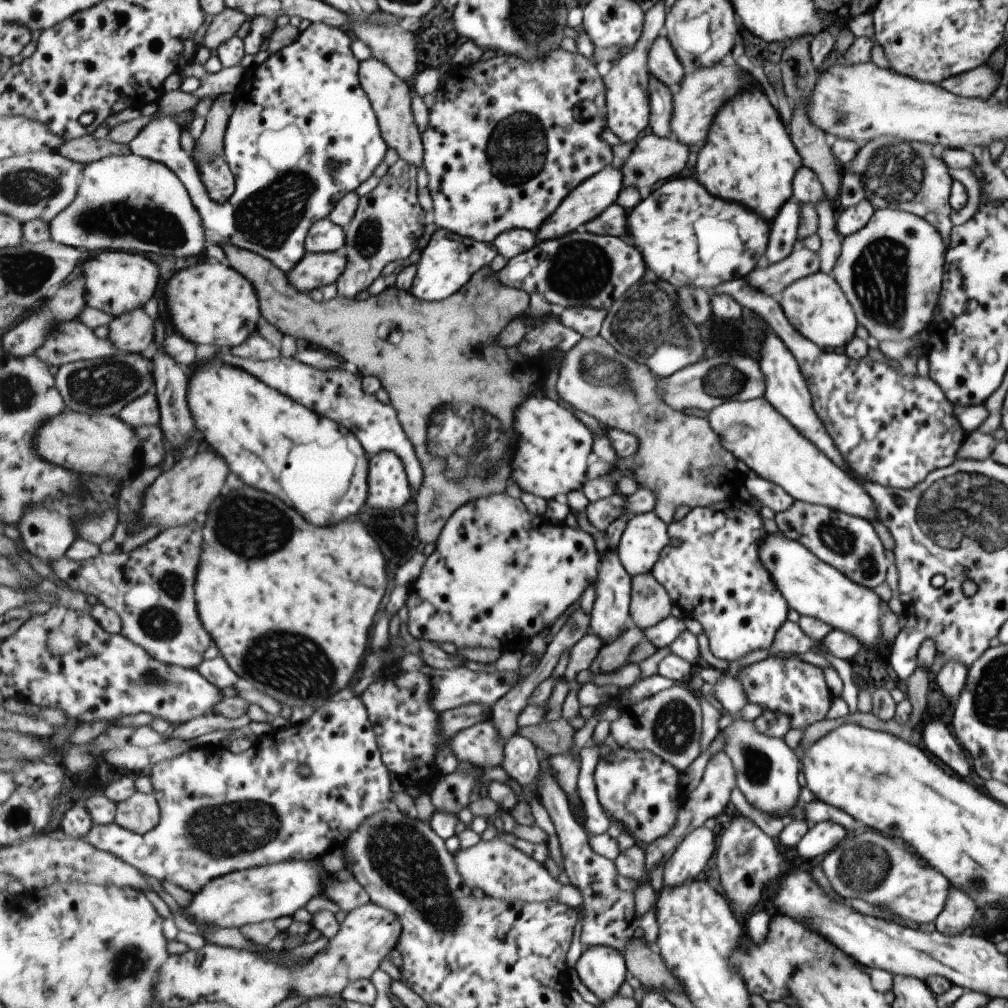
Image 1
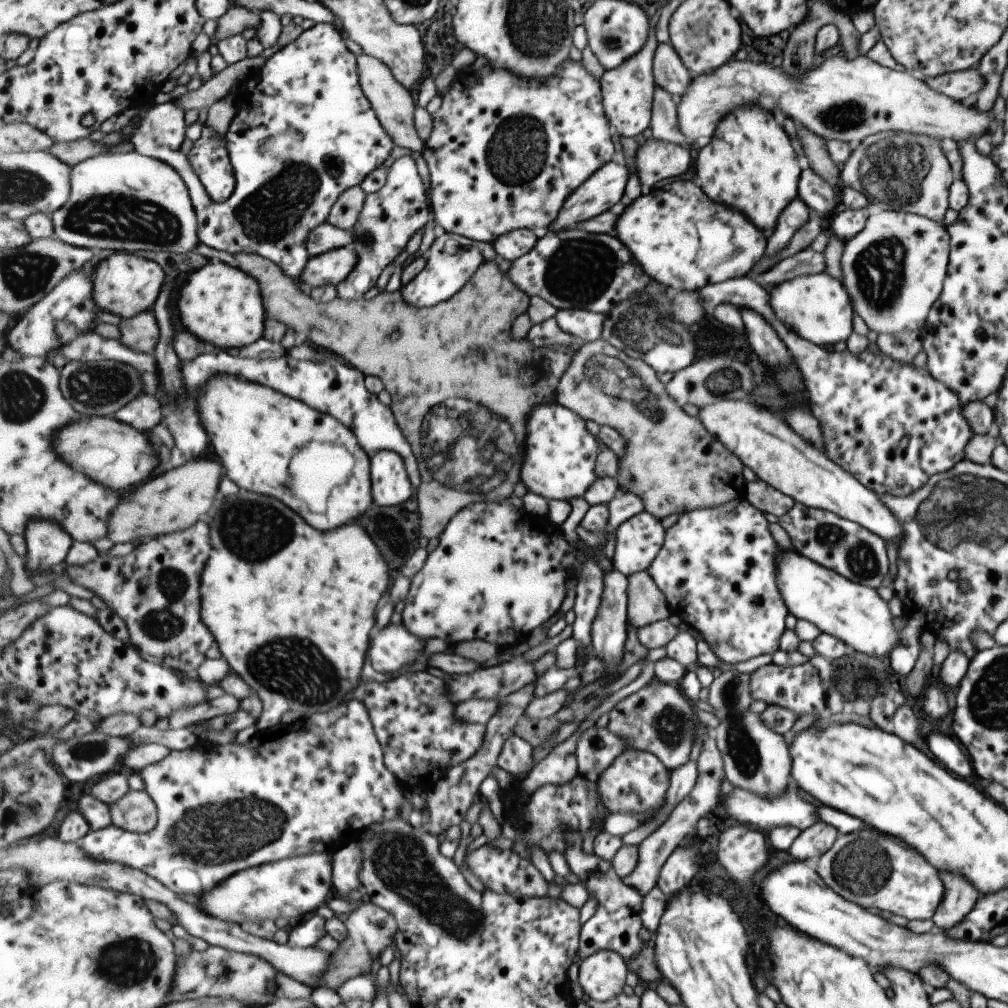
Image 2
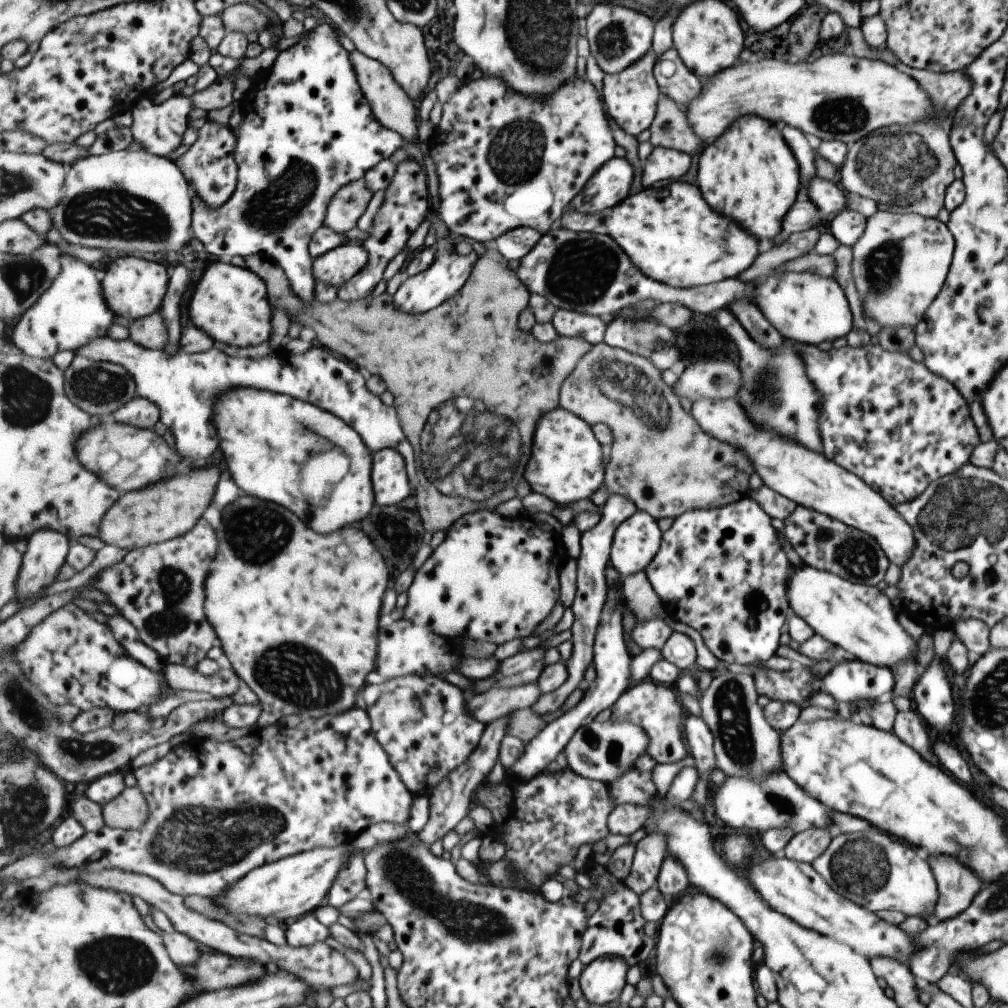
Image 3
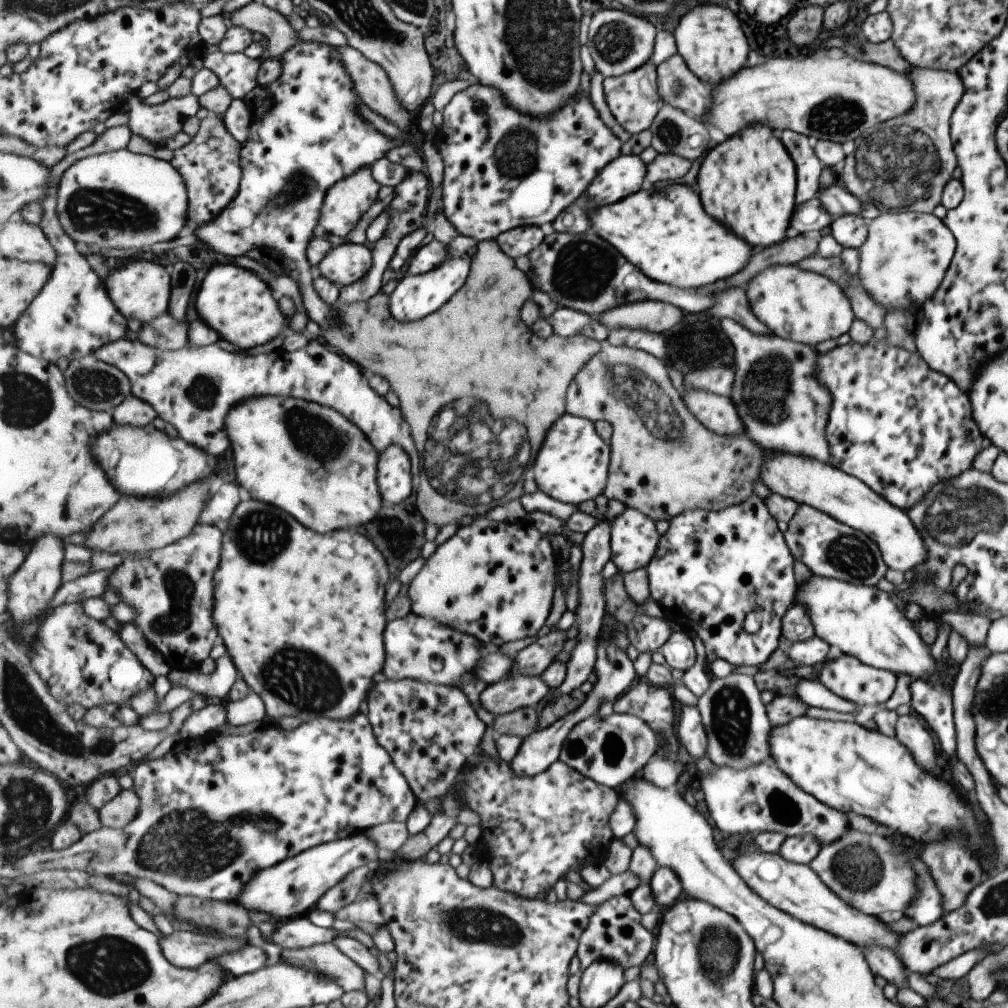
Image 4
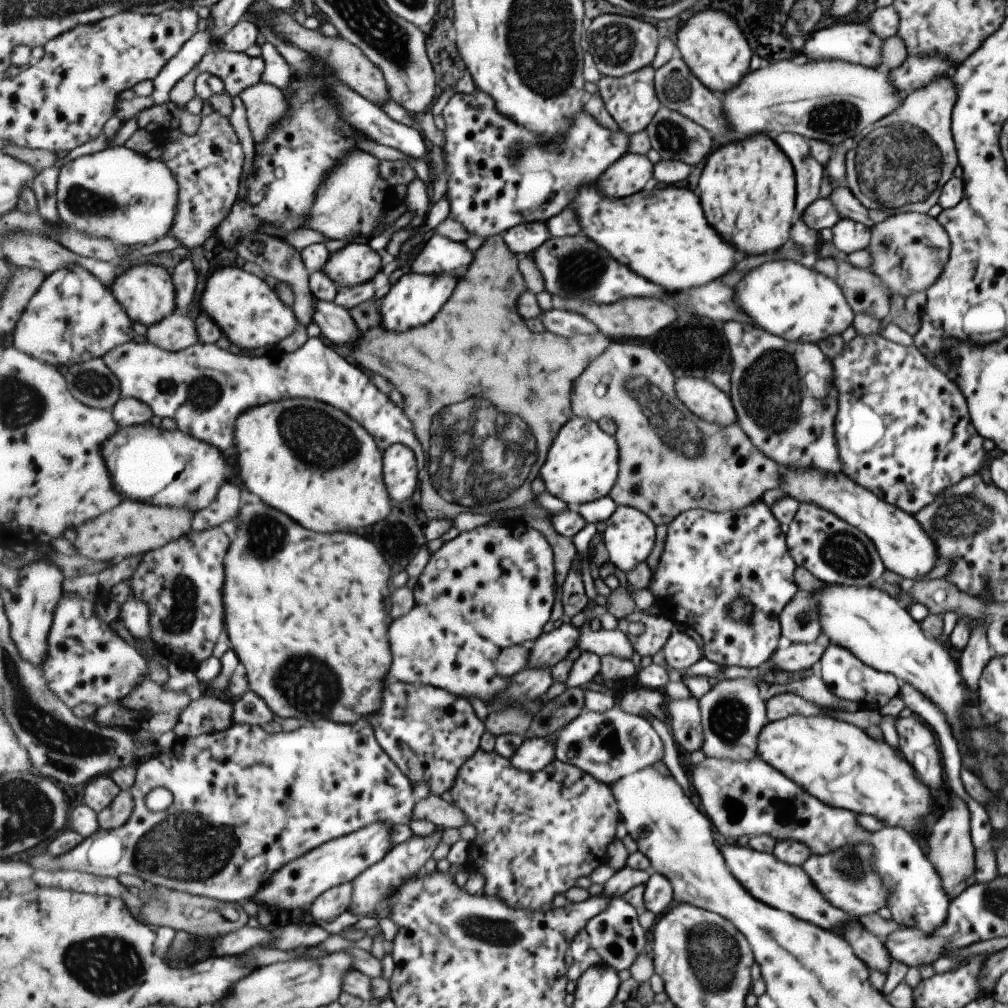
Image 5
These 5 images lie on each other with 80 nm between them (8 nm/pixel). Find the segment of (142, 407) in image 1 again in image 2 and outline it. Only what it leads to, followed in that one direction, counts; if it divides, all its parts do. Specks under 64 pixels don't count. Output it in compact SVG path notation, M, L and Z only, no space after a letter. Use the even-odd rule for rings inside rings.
M143 393L143 396L139 395L131 401L131 404L116 412L114 417L121 422L133 425L141 432L150 434L157 424L163 423L164 408L157 396Z

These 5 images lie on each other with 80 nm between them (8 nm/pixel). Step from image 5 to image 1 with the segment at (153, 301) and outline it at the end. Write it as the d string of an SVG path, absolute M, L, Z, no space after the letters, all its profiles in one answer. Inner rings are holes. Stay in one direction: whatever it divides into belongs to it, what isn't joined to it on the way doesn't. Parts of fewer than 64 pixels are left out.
M101 252L93 260L81 264L87 305L113 317L141 308L159 288L159 268L141 254Z

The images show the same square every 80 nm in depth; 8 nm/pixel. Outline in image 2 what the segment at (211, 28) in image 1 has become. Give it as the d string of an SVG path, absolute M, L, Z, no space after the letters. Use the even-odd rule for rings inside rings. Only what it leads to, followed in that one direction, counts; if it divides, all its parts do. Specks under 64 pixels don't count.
M232 7L217 21L216 40L222 41L233 35L240 35L247 28L259 28L262 24L261 13L245 7Z

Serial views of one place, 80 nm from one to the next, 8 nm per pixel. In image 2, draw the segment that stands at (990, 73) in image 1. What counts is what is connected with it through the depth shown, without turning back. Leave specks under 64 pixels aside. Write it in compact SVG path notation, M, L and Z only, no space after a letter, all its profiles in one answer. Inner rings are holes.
M974 67L942 74L933 78L924 77L929 87L939 94L947 95L956 101L969 101L983 88L984 80Z

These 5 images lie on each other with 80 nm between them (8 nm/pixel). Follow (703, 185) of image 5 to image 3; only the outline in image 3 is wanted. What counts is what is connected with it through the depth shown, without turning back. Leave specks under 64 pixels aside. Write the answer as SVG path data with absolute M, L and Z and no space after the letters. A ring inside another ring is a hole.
M743 116L735 120L731 130L727 130L717 142L713 142L711 146L706 144L699 157L696 180L698 187L703 188L703 196L707 196L707 202L717 212L727 212L727 216L735 216L739 224L747 224L747 228L751 228L751 232L755 232L755 236L765 240L766 244L779 233L781 218L793 204L797 188L800 188L798 164L791 149L785 144L781 134L773 128L773 124L759 116Z

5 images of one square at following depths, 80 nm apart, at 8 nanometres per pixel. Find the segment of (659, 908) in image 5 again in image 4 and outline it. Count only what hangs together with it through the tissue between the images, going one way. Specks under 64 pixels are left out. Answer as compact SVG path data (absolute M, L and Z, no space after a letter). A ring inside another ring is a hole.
M669 866L659 867L651 882L652 891L660 910L672 907L681 896L684 896L684 882Z

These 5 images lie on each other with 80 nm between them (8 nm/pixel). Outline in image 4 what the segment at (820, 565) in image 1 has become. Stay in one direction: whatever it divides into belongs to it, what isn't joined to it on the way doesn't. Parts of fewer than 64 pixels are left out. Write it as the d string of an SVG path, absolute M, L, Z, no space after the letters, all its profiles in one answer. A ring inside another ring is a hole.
M811 574L799 583L795 598L804 606L814 635L829 646L838 646L843 655L855 657L863 664L894 675L908 674L912 680L934 675L930 648L923 644L915 624L897 610L884 591Z

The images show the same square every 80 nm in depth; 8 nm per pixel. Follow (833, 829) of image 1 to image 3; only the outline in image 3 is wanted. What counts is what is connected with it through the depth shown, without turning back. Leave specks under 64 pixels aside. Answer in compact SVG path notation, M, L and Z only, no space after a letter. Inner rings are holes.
M812 828L795 833L784 846L780 855L802 863L813 862L826 848L833 838L833 829Z

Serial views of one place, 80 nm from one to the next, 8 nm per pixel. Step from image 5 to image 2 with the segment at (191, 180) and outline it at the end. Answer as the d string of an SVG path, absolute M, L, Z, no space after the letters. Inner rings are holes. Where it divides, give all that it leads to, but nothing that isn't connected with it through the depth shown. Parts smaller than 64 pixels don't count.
M204 126L188 157L215 202L225 202L234 195L236 174L226 138L219 137L214 129Z

